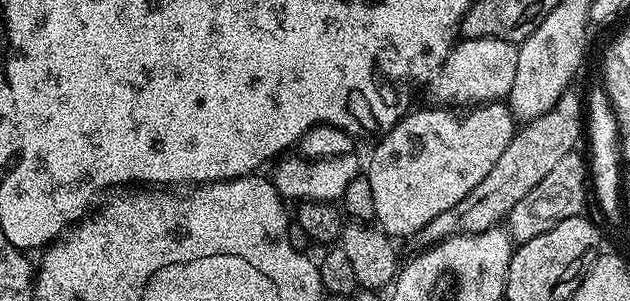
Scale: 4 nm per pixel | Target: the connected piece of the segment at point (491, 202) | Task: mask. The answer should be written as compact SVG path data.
M575 91L564 93L554 103L550 112L544 113L541 117L534 117L531 121L521 124L517 128L515 135L512 136L506 147L506 151L502 151L502 156L498 158L498 163L494 163L494 167L487 173L486 179L482 179L482 183L478 183L478 187L474 187L474 191L468 192L465 198L460 199L449 210L442 211L422 231L416 233L415 244L418 243L420 247L427 247L458 234L481 233L487 229L497 228L510 215L510 211L514 211L514 203L521 201L525 195L530 195L530 191L534 191L534 187L538 187L538 183L542 183L542 179L546 179L546 175L550 175L552 168L563 157L577 148L576 144L579 141L581 143L585 129L585 102L582 100L581 94L578 95Z

